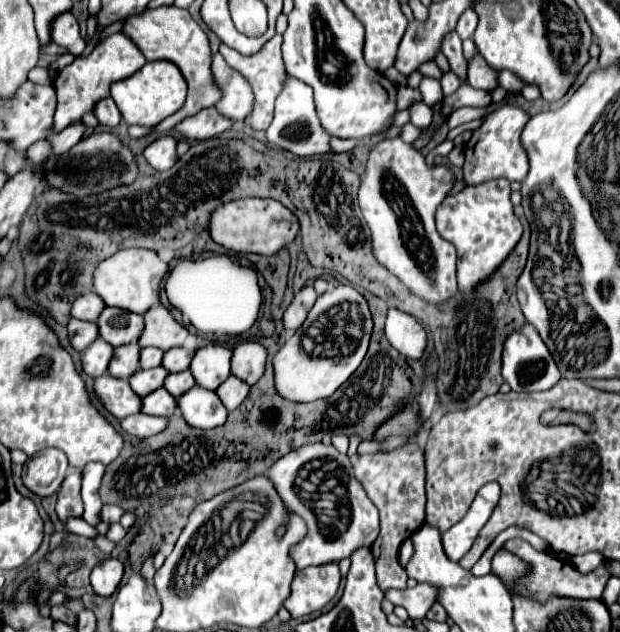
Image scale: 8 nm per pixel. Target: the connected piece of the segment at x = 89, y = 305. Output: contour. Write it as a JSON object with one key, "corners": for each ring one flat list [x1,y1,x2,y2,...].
{"corners":[[90,292,90,294,84,294,82,298,76,298,74,306,72,306,72,318,78,318,78,320,88,320,88,322,96,322,98,314,102,314,104,306,102,306,102,298,98,298,98,294]]}

